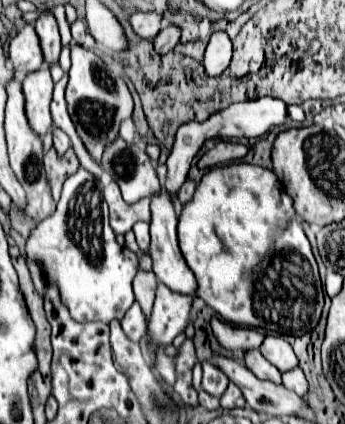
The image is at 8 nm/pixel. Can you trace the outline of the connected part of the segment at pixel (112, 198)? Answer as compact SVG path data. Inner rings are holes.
M110 182L102 196L110 208L110 226L116 234L126 234L138 220L150 220L150 198L142 198L134 204L126 204L120 196L120 188L116 182Z

